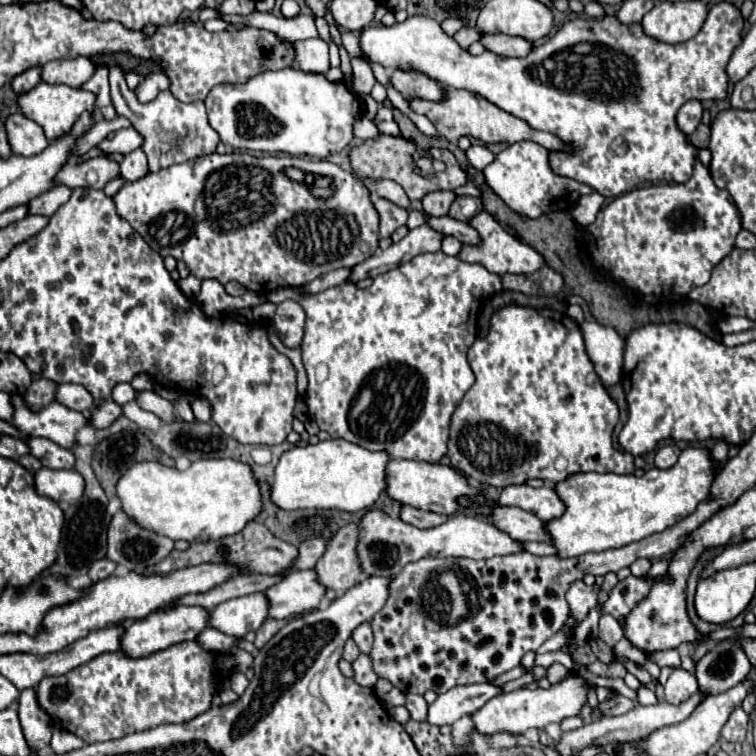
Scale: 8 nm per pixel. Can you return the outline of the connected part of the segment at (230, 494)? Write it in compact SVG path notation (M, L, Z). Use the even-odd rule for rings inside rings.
M203 459L191 463L191 467L185 471L177 471L153 461L137 463L119 479L117 497L121 499L123 511L141 527L165 535L173 541L185 539L189 543L217 541L219 537L241 533L245 525L253 521L263 509L261 489L255 479L255 473L251 473L251 467L247 463L233 461L233 459Z

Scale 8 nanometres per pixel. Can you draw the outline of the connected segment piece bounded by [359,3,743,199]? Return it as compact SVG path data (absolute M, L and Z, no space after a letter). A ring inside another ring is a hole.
M717 3L709 9L701 31L693 39L675 45L649 37L639 23L621 25L617 17L609 15L603 19L573 19L565 23L555 37L539 47L533 47L527 57L501 57L491 51L483 51L479 57L473 57L463 51L453 37L447 37L435 19L421 15L409 17L391 27L367 27L361 31L359 39L363 53L387 69L423 71L445 87L483 95L503 111L527 121L533 129L549 131L561 137L565 143L573 145L573 153L551 151L549 163L553 171L587 183L597 193L611 199L647 181L689 181L697 149L689 145L687 137L677 129L675 115L689 99L705 101L724 100L727 97L729 79L725 65L741 41L741 31L741 11L731 3Z

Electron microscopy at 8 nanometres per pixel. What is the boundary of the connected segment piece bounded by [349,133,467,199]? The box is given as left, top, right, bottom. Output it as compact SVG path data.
M379 133L375 139L367 139L361 145L355 145L349 153L349 161L351 161L351 171L355 175L359 175L361 179L375 179L375 181L391 179L403 187L403 191L409 195L409 199L421 199L423 195L431 193L431 191L449 191L449 189L455 189L455 187L461 187L467 183L467 175L461 171L461 167L455 161L455 155L451 151L437 149L437 147L431 147L427 151L433 161L443 163L443 169L433 173L431 177L419 175L419 171L415 169L415 153L417 153L417 145L411 139Z

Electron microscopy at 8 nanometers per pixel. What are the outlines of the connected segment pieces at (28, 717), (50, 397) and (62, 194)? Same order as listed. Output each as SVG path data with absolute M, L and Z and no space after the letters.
M23 689L19 697L19 721L25 733L25 739L33 751L41 751L51 741L51 717L39 709L35 689Z
M45 377L33 379L33 383L27 387L27 393L23 393L23 401L25 401L27 409L37 413L45 405L53 403L55 401L55 389L57 389L55 381L47 381Z
M55 185L55 189L49 189L47 193L35 197L35 201L29 201L29 213L51 217L63 203L69 201L71 193L73 189L69 189L67 185Z

